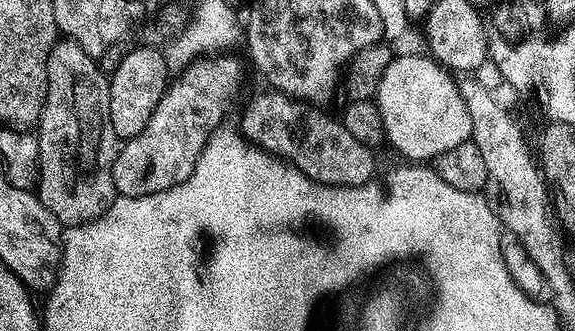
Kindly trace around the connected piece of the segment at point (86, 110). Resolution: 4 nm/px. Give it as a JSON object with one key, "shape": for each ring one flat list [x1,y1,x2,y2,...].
{"shape":[[60,38,53,45,47,62,47,92,45,105,37,124,39,141,39,177,37,194,41,205,57,217,60,225,76,227,78,223,88,223,104,214,110,207,117,192,113,185,113,161,121,143,113,133,109,121,109,85,108,72,99,68,96,56,85,53,75,39]]}

